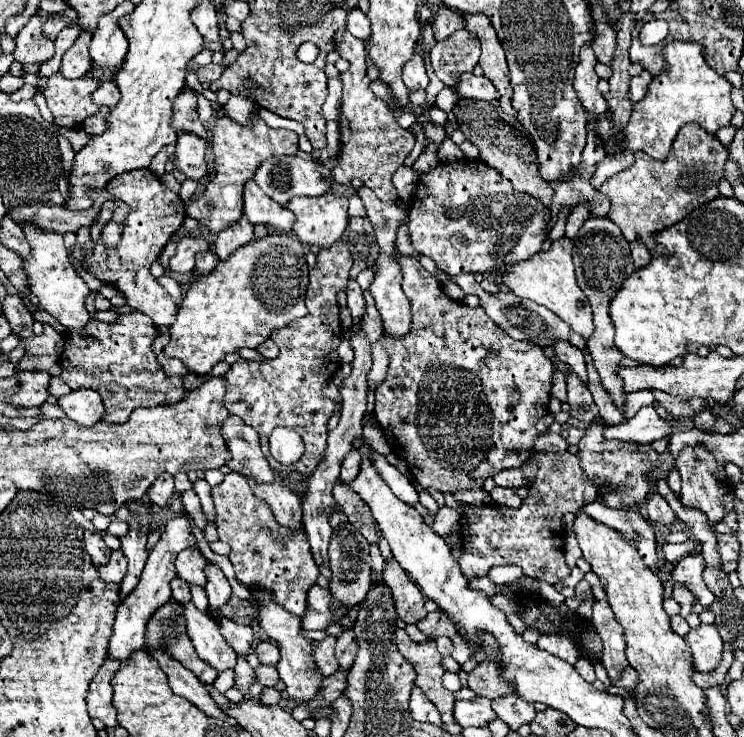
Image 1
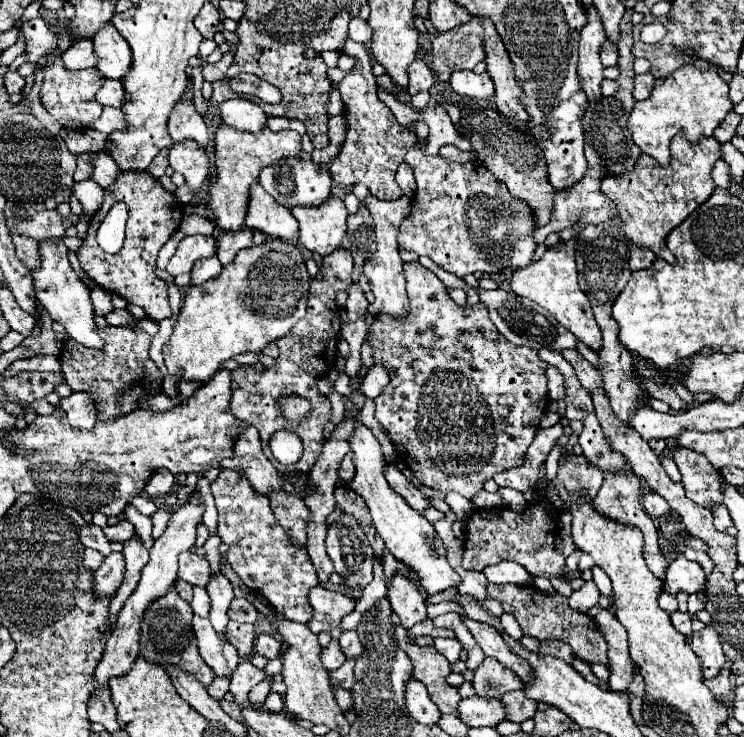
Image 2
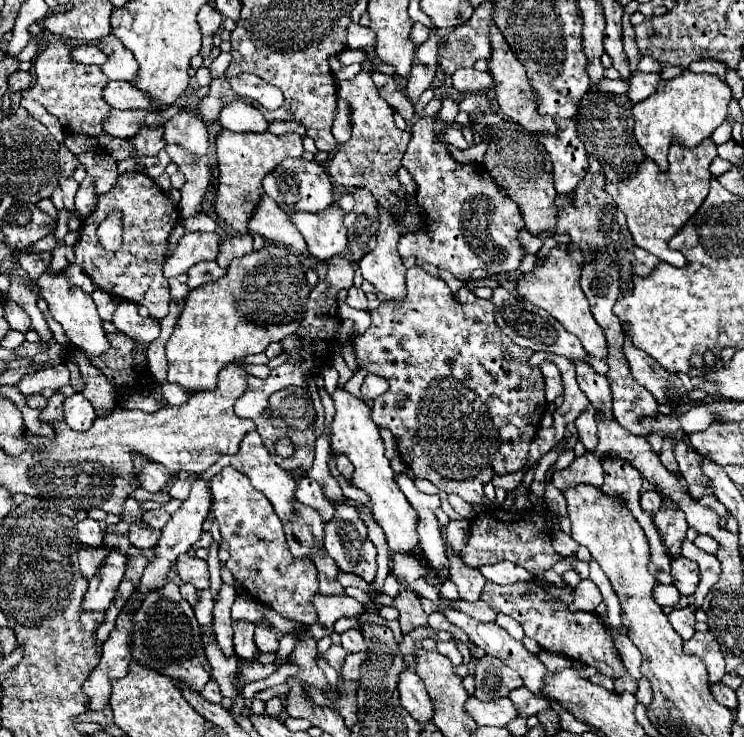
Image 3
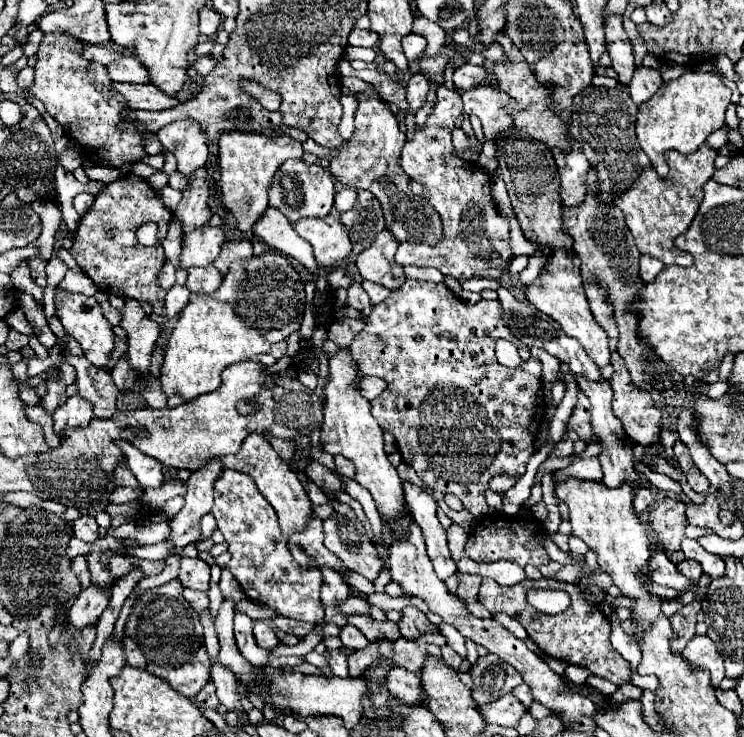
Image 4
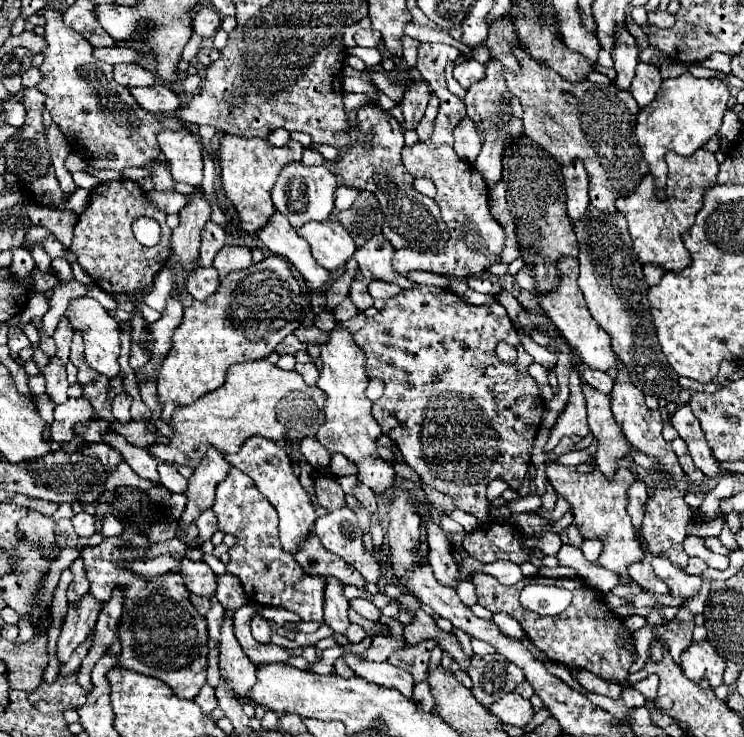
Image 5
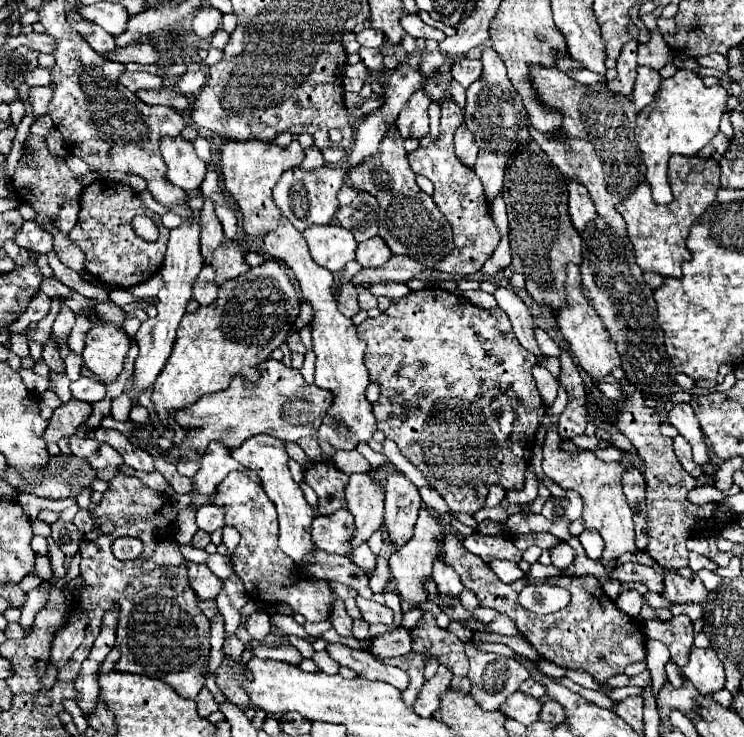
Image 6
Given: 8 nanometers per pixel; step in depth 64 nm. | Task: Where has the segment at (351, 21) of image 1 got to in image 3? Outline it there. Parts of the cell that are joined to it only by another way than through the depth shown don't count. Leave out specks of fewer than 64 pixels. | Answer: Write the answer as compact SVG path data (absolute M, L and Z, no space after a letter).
M350 24L348 28L348 46L350 48L370 48L374 46L374 32L366 26L360 26L360 24Z

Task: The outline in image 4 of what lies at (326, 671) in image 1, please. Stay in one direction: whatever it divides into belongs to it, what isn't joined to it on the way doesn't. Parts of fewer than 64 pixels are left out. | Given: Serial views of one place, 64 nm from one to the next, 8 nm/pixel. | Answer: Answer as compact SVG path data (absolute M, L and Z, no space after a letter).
M330 650L328 652L328 664L332 668L332 672L340 678L348 676L348 666L346 666L346 656L340 650Z

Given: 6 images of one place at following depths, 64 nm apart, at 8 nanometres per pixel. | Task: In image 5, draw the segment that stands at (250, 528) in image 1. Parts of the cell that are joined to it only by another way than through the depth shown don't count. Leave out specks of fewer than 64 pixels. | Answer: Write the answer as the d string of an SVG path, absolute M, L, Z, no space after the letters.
M230 468L226 480L222 480L216 488L216 502L212 510L218 518L218 530L236 536L236 544L228 550L230 562L226 570L240 578L250 602L290 610L304 622L322 622L326 578L302 574L294 556L288 556L288 552L280 548L276 510L258 492L254 480L238 468Z

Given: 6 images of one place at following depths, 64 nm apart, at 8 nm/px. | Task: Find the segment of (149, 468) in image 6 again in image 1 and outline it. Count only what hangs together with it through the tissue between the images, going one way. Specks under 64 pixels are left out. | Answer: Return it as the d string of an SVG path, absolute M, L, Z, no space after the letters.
M160 474L158 478L156 478L156 482L152 484L152 488L148 490L148 498L156 504L156 506L160 506L160 508L164 508L164 506L168 506L168 500L174 496L174 478L170 476L170 474Z

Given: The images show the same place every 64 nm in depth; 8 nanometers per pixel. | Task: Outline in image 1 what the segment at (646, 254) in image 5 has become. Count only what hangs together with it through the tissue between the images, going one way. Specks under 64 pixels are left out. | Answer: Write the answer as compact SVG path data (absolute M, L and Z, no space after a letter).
M688 124L680 128L666 160L654 160L644 152L634 154L636 162L628 170L610 176L600 186L600 192L608 196L610 220L620 226L626 240L640 240L648 250L656 252L660 250L660 246L654 242L656 232L680 222L694 208L720 196L718 184L724 178L728 150L714 134L702 130L700 124Z

